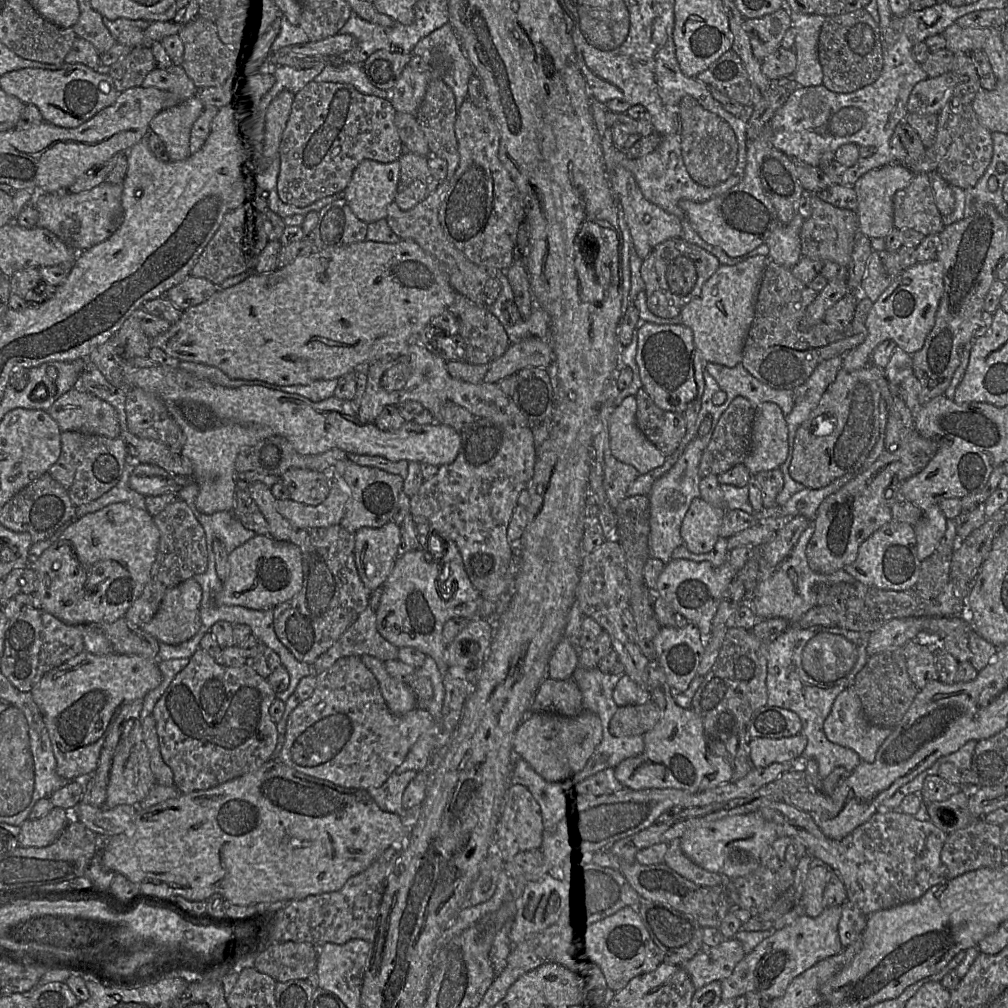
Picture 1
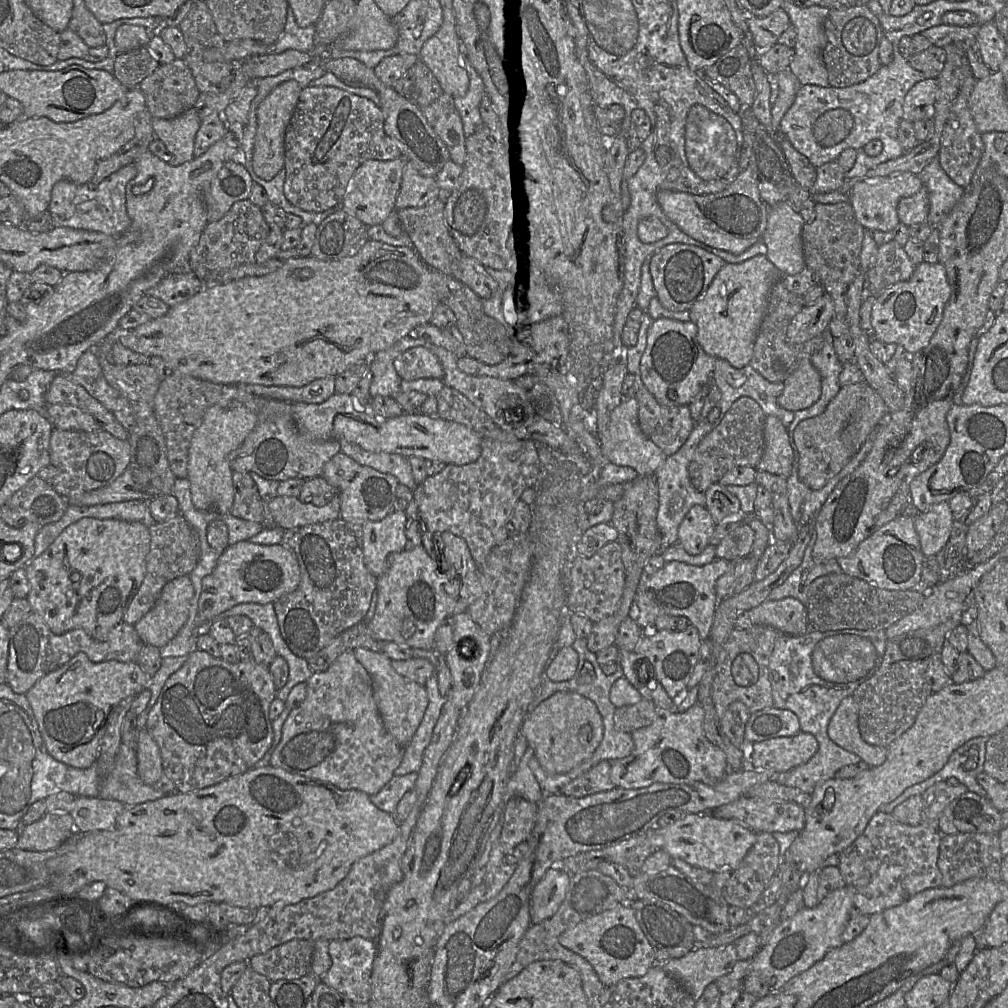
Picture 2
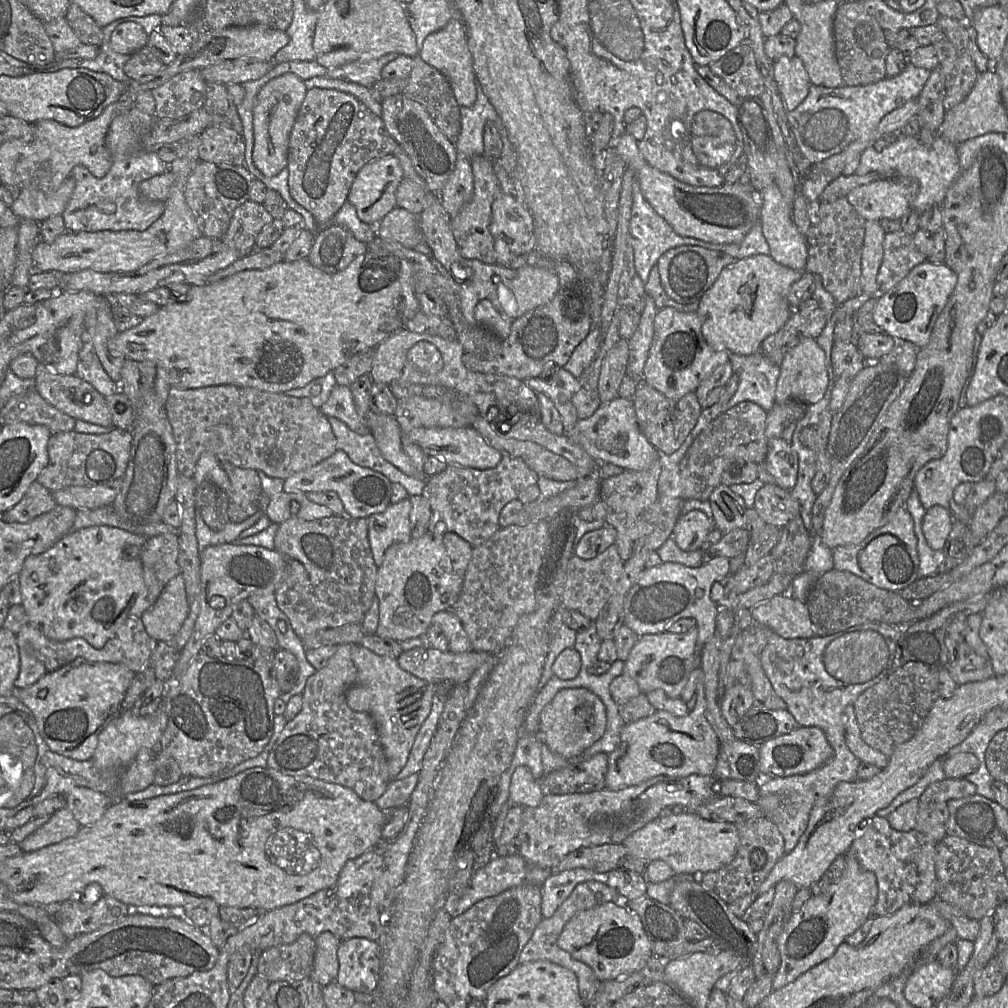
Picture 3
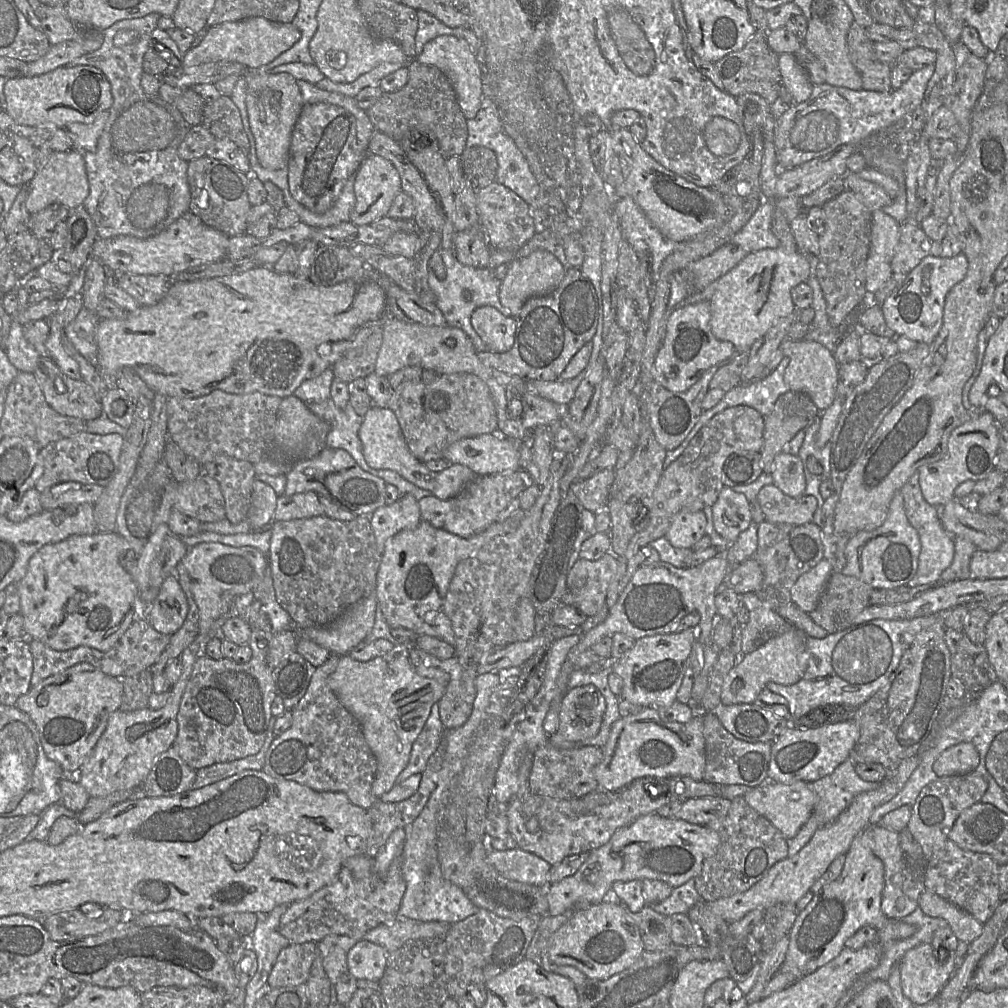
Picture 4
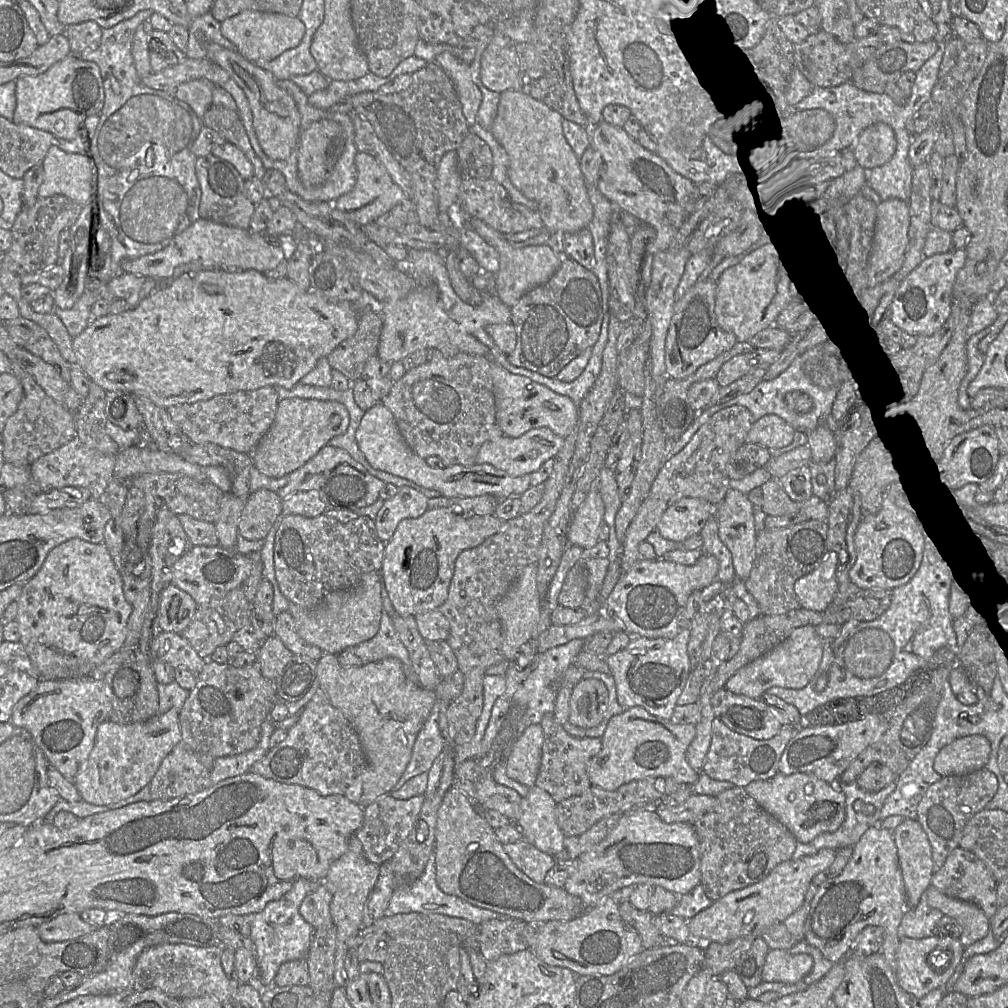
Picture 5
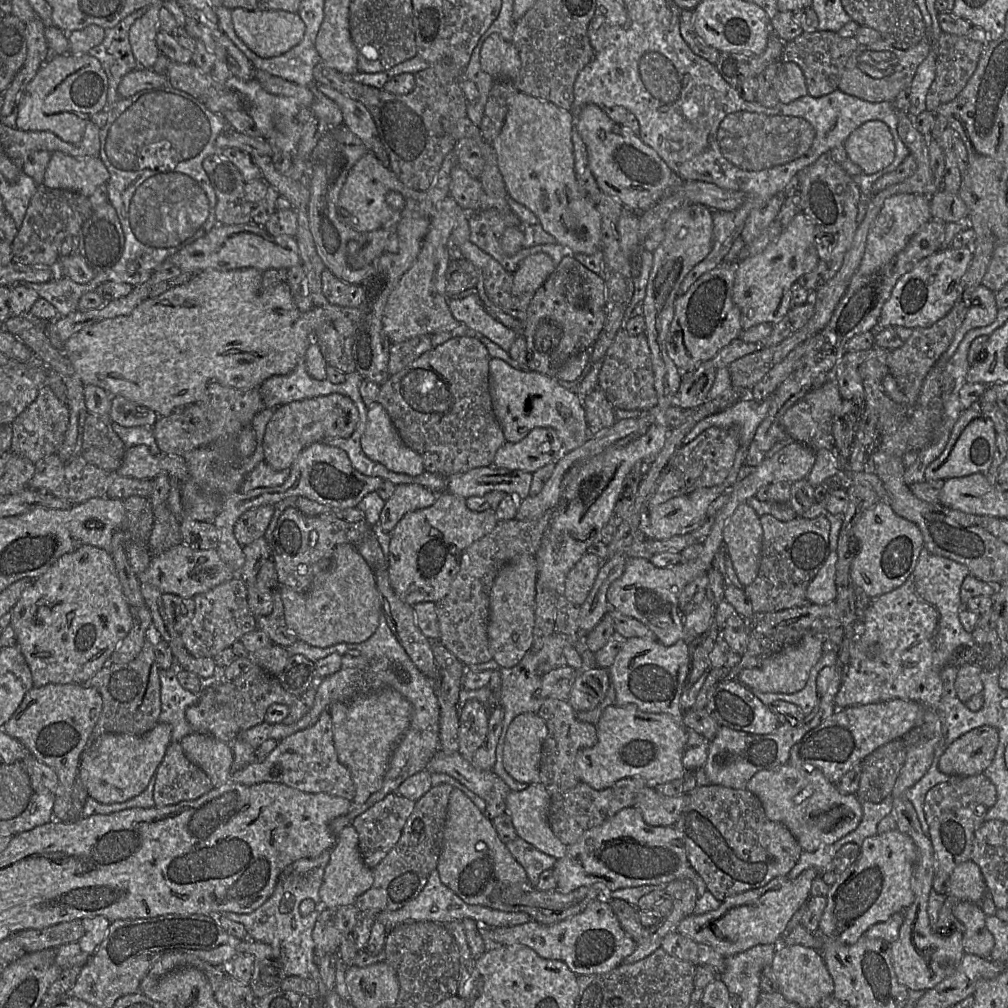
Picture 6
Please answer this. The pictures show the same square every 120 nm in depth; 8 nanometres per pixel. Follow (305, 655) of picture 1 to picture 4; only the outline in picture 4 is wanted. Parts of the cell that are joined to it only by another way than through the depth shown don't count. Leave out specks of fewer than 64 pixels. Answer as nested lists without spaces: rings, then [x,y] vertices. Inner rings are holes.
[[[325,515],[288,521],[273,521],[268,563],[279,605],[289,614],[297,630],[326,626],[347,609],[375,592],[382,554],[377,551],[369,516],[340,521]]]

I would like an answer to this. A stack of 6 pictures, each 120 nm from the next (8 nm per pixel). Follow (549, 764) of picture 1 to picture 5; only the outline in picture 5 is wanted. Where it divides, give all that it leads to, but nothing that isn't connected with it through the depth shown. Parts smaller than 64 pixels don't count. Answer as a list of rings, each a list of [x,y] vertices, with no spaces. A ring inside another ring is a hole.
[[[582,678],[572,687],[568,722],[581,728],[600,724],[608,704],[608,690],[597,679]]]

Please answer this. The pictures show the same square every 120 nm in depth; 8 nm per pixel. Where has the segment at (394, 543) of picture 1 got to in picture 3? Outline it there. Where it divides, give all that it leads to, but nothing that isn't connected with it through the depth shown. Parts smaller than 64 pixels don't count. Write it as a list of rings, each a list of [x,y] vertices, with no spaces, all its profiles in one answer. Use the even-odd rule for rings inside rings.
[[[406,498],[367,518],[368,540],[377,567],[383,562],[390,545],[411,539],[410,511],[411,502]]]

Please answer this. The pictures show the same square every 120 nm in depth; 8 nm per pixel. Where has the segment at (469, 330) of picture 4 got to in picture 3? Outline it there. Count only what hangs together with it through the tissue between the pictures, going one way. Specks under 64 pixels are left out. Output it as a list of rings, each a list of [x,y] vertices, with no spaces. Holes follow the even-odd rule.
[[[464,257],[460,264],[472,270],[468,280],[453,286],[465,319],[471,325],[479,325],[474,317],[474,309],[480,301],[489,300],[503,319],[513,322],[516,318],[512,318],[506,312],[505,305],[507,305],[507,295],[509,300],[513,299],[511,289],[516,270],[502,267],[498,263],[488,265]]]

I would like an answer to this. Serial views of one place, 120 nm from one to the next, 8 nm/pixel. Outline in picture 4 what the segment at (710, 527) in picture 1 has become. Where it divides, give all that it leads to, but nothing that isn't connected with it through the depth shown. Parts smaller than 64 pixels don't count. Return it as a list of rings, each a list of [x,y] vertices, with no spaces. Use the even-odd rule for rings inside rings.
[[[680,510],[665,535],[672,546],[692,548],[705,535],[707,518],[703,510]]]

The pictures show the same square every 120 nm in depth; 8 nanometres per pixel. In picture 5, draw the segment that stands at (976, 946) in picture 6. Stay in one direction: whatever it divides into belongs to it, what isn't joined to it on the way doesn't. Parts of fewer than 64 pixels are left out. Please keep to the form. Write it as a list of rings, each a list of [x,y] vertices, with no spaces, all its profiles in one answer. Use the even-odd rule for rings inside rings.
[[[932,885],[926,890],[926,896],[932,908],[960,924],[962,933],[959,939],[965,948],[987,936],[991,929],[990,919],[977,905],[947,896]]]

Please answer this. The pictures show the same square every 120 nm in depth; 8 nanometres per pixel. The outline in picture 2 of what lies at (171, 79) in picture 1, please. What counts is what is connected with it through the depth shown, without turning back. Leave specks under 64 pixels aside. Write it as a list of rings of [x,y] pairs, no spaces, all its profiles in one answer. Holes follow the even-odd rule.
[[[183,58],[160,64],[138,86],[154,118],[170,119],[194,107],[200,91]]]

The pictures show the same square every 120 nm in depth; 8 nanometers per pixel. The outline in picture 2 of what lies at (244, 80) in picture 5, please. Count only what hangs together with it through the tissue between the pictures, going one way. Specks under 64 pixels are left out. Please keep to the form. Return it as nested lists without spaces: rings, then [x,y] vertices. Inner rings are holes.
[[[296,80],[285,81],[276,86],[257,108],[257,129],[252,154],[252,167],[256,175],[265,181],[272,180],[284,168],[286,129],[302,89]]]

